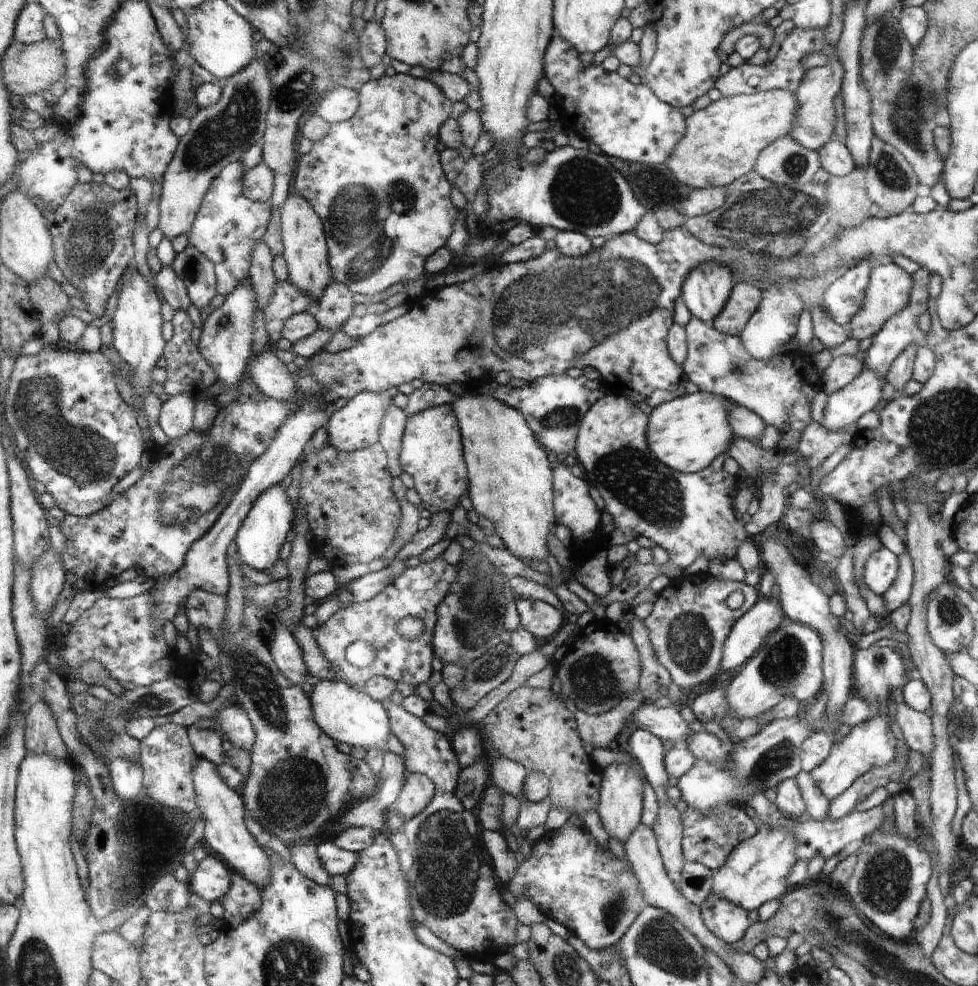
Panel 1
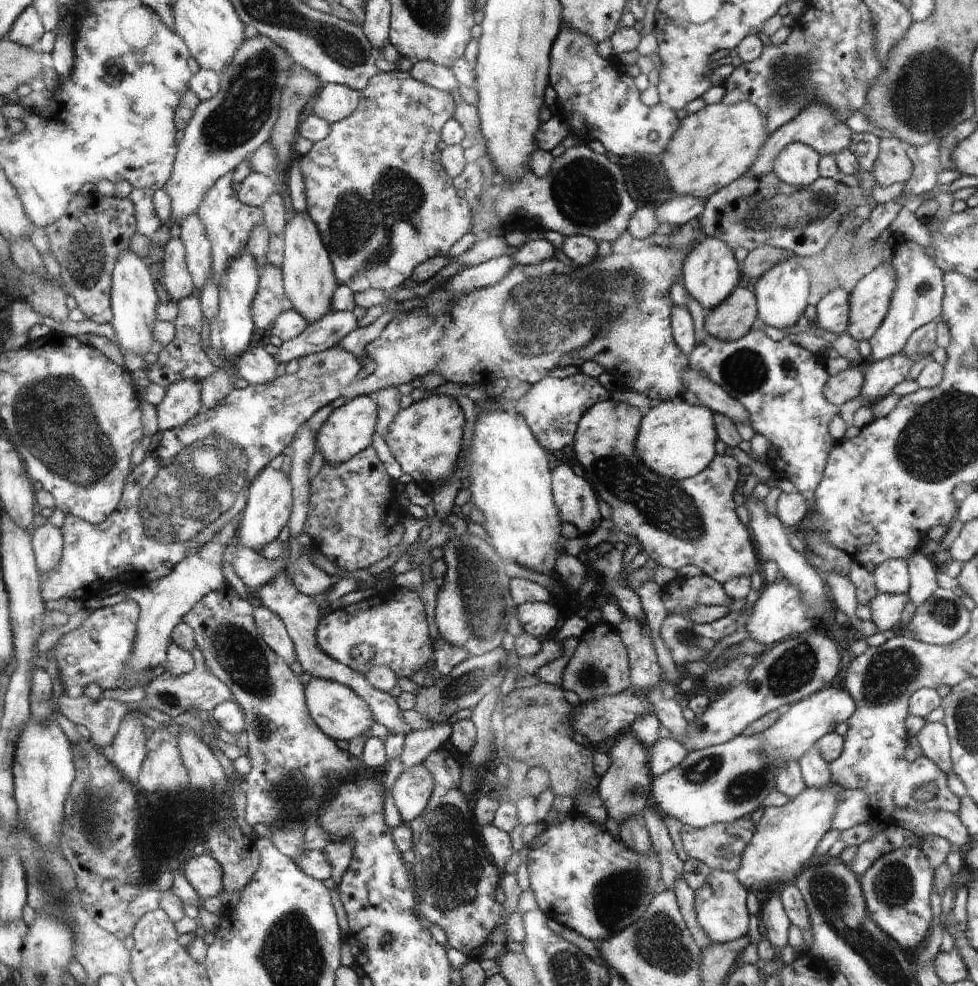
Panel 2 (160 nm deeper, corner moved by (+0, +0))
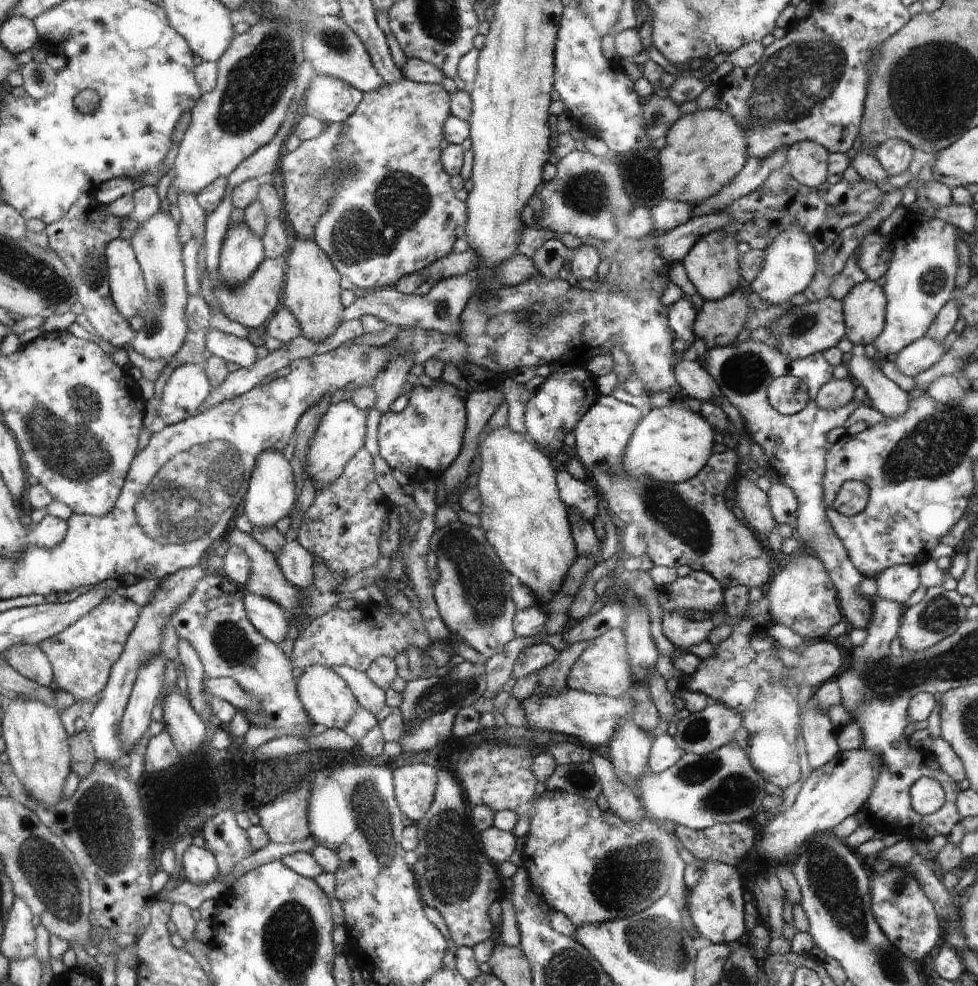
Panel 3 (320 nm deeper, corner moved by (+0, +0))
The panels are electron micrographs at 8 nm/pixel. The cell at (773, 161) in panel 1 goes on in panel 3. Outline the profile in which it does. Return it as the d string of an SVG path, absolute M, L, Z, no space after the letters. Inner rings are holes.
M800 141L786 150L786 167L800 184L816 188L826 181L828 154L821 144Z

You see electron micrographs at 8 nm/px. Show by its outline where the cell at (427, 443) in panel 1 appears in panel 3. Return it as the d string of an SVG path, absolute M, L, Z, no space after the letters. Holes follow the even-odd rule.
M440 380L431 387L420 385L412 388L412 394L405 409L399 413L384 413L377 428L378 454L388 462L393 470L400 470L413 482L432 481L432 476L442 476L442 472L456 460L462 450L462 436L466 430L466 408L458 390L451 383Z

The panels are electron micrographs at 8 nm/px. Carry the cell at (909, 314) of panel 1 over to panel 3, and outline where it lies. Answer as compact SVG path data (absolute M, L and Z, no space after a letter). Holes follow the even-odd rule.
M908 210L898 215L897 224L894 226L896 230L889 232L892 254L885 274L886 285L883 287L888 300L885 308L885 325L883 331L872 342L874 348L884 356L898 354L903 348L927 334L936 315L953 297L954 290L956 290L954 280L960 268L956 243L962 239L956 225L937 217L927 217L922 213Z

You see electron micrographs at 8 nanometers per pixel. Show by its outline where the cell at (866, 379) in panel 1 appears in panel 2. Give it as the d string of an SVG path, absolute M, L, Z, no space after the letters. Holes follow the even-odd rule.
M898 353L881 361L869 360L861 390L862 404L873 406L892 393L894 386L908 380L909 370L914 365L904 354Z

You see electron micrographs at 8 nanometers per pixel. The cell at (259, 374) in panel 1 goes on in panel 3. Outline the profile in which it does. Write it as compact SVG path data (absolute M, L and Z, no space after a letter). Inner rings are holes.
M210 324L206 331L205 348L226 362L234 362L244 368L250 368L257 362L256 347L248 339L224 332L214 324Z

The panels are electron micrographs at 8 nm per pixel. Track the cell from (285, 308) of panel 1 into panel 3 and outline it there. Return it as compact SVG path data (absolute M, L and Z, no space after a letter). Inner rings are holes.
M283 256L265 257L261 262L261 266L253 272L253 276L236 286L229 286L228 283L225 283L219 270L216 270L214 274L212 271L206 271L205 269L202 280L199 282L201 297L207 302L212 311L221 313L228 317L228 320L239 322L246 328L258 328L280 306L280 292L285 290L284 274L287 274L284 259Z

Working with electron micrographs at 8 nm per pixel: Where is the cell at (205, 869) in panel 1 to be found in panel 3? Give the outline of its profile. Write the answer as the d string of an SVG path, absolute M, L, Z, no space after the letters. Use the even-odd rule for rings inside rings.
M190 845L183 852L182 857L183 876L193 883L213 882L220 877L220 869L217 867L217 859L208 848L200 848Z

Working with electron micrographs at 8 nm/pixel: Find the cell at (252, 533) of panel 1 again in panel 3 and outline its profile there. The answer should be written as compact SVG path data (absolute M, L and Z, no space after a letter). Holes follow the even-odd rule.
M264 450L257 458L253 474L249 480L248 494L245 495L241 511L250 519L253 526L264 528L275 525L280 518L290 516L296 500L294 474L290 462L277 450Z

